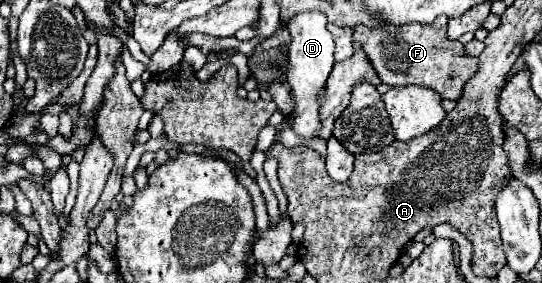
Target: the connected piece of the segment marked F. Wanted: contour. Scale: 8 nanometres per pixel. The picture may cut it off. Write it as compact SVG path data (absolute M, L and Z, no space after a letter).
M437 16L431 24L405 24L405 26L393 26L393 24L379 24L375 28L363 28L363 24L355 26L355 40L363 44L363 50L367 58L371 60L377 76L387 86L425 86L441 94L445 100L459 100L465 82L477 72L477 58L465 56L463 44L459 40L447 38L447 16Z

